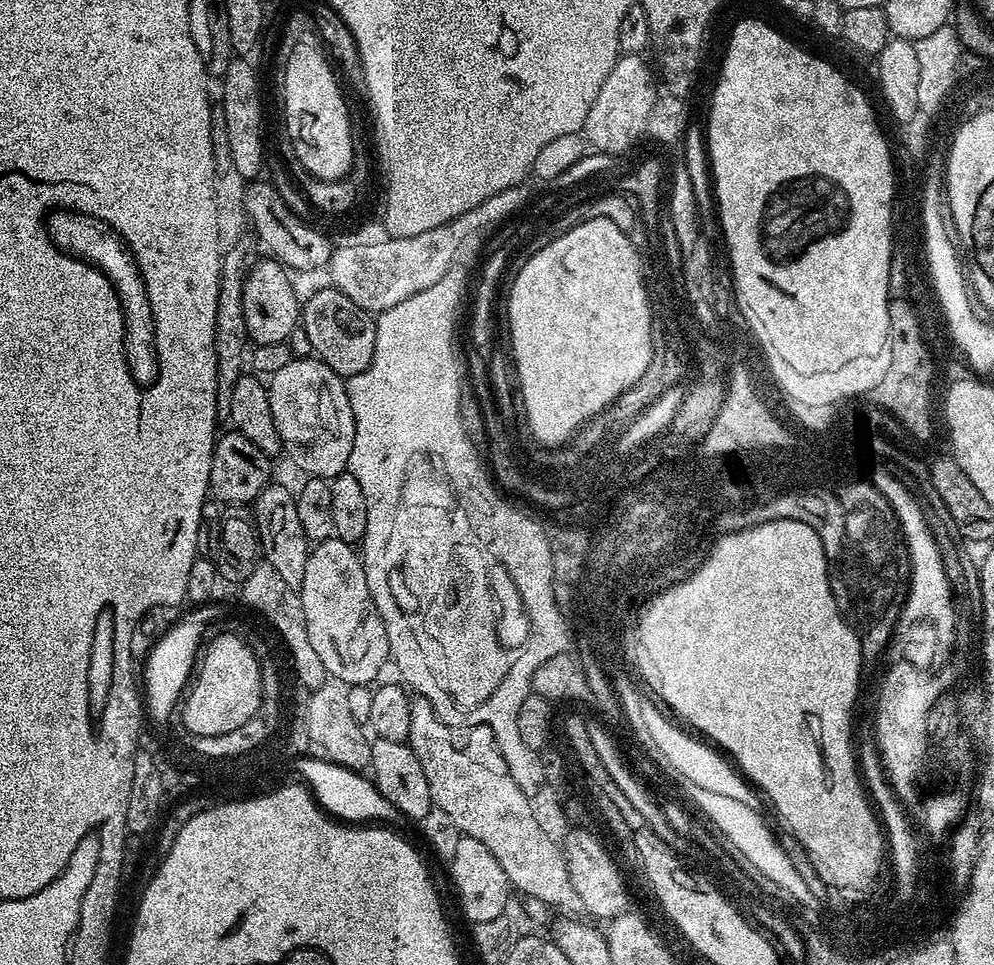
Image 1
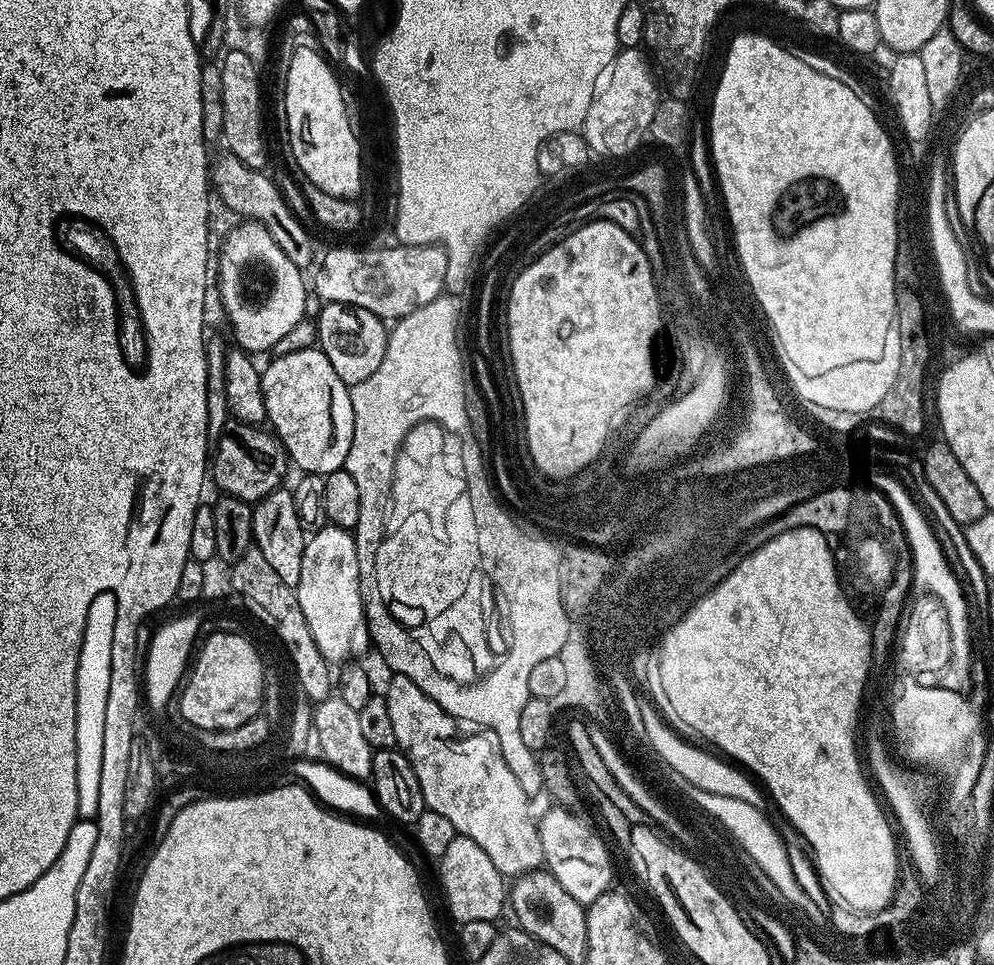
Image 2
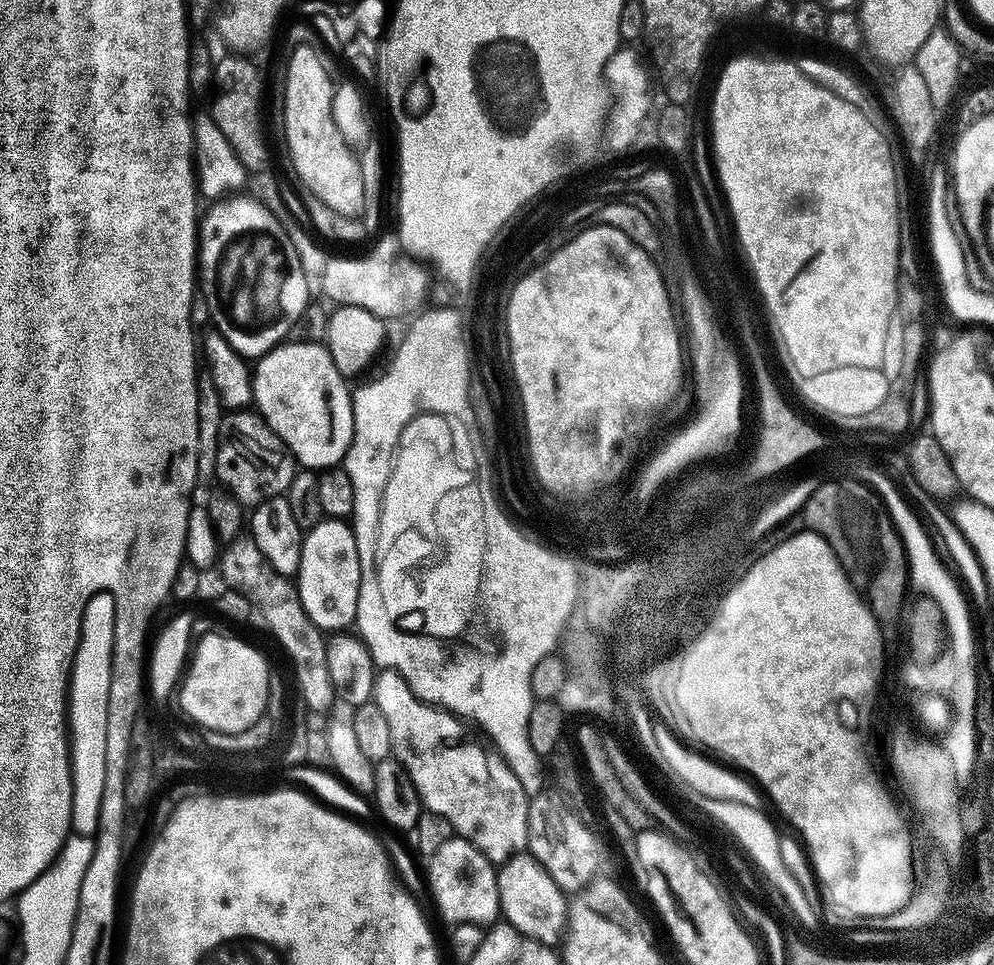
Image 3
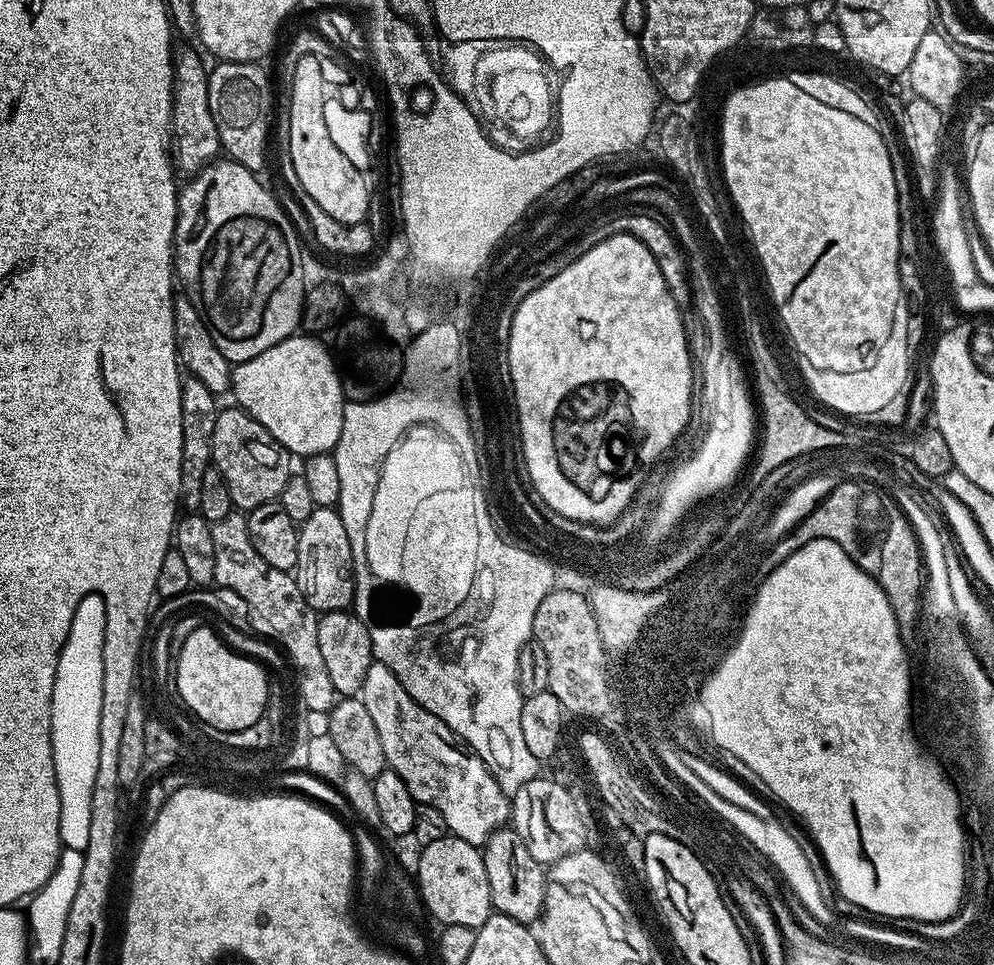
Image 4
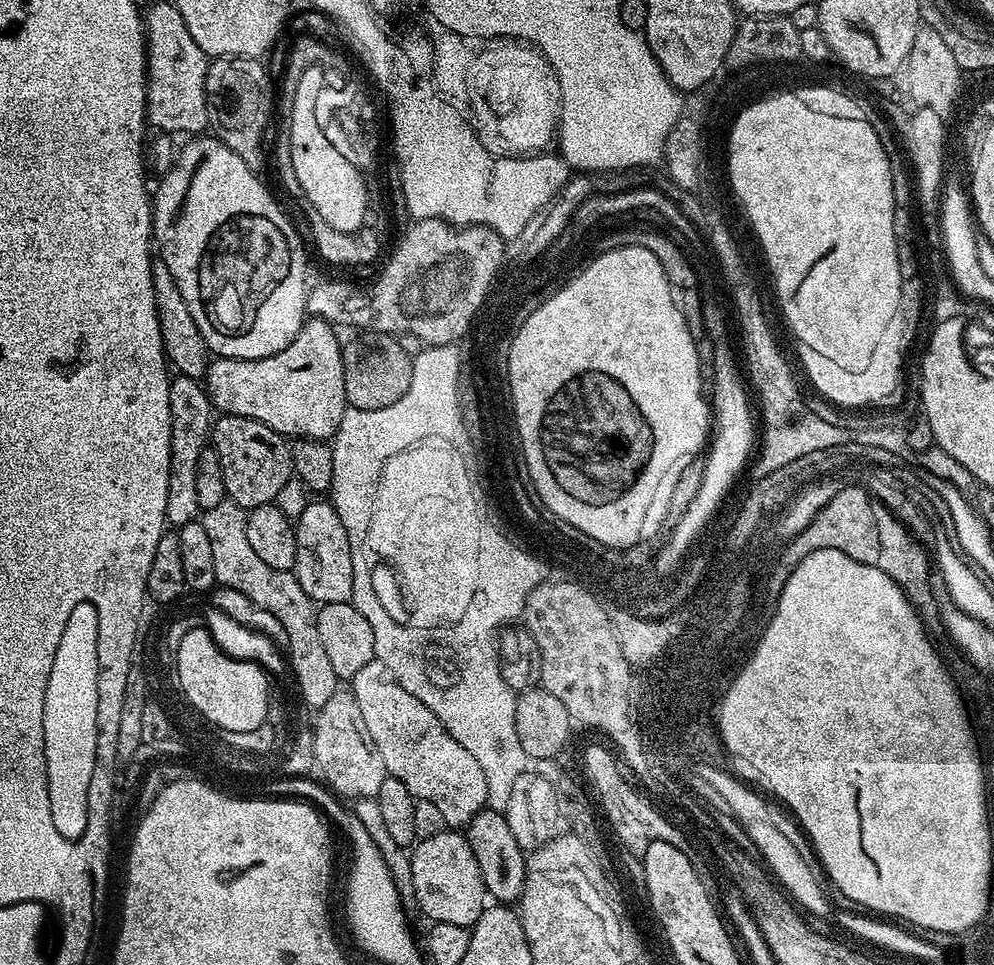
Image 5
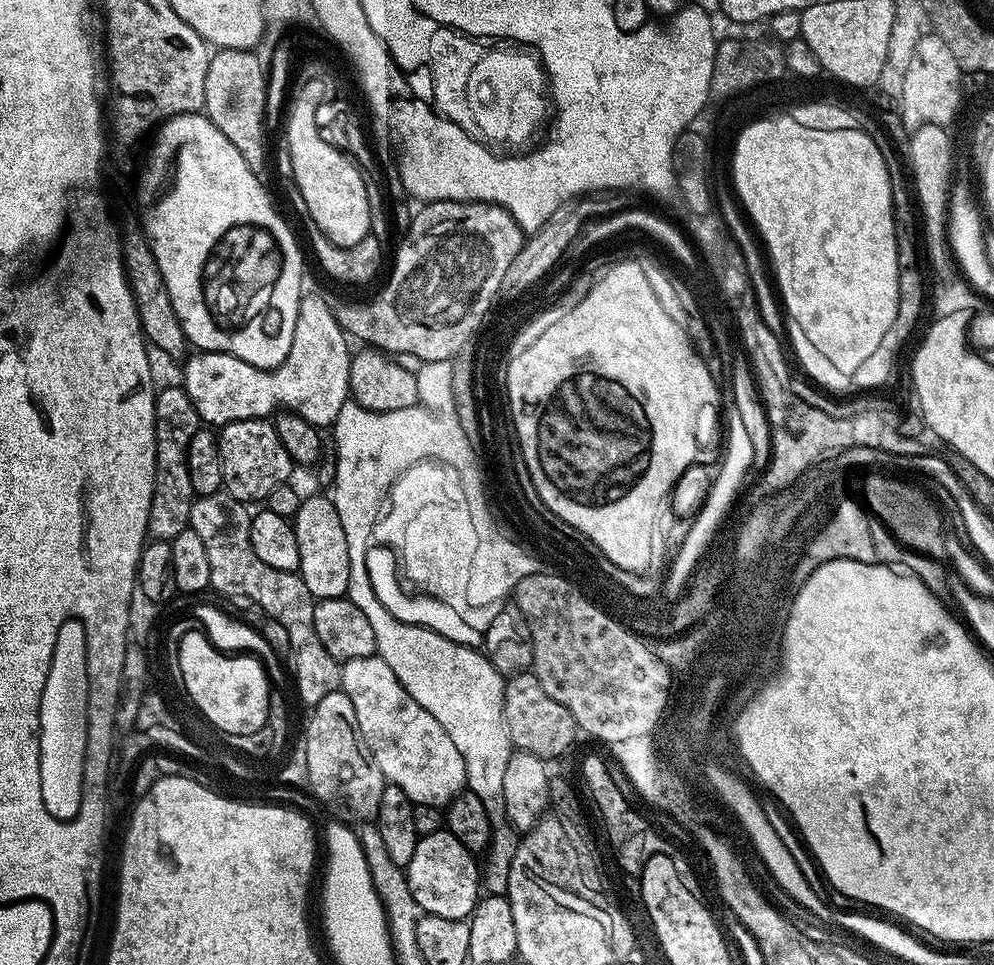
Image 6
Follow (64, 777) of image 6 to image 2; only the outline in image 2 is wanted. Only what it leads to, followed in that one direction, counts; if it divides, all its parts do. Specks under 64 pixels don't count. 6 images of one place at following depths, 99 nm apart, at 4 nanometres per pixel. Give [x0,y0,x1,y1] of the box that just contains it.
[74,592,118,819]

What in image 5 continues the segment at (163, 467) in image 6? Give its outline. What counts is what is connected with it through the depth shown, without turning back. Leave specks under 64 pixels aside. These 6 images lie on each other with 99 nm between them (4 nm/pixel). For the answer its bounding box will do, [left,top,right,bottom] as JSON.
[166,374,214,526]

